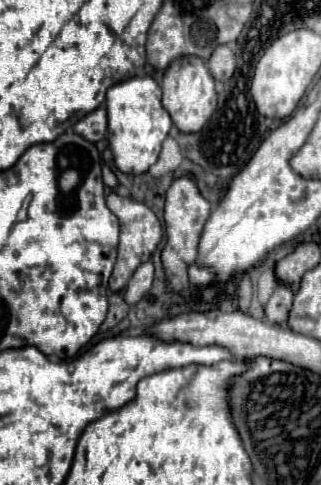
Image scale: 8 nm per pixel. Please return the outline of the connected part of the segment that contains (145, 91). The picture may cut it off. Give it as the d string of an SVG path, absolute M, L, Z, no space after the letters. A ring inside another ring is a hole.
M133 77L117 83L107 91L105 107L111 131L109 141L117 169L123 173L145 173L157 161L161 143L171 129L171 117L161 105L159 85L153 77Z

